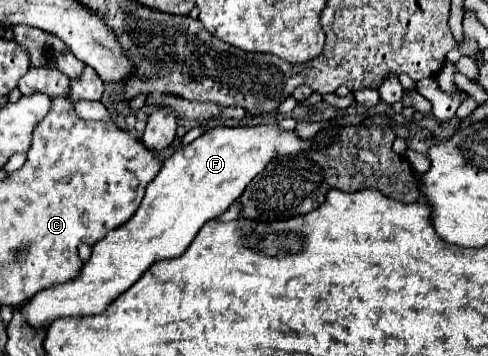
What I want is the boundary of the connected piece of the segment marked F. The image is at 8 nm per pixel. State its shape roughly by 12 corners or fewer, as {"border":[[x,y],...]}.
{"border":[[276,124],[212,128],[164,160],[136,214],[74,280],[32,296],[36,330],[102,314],[180,256],[280,154]]}

